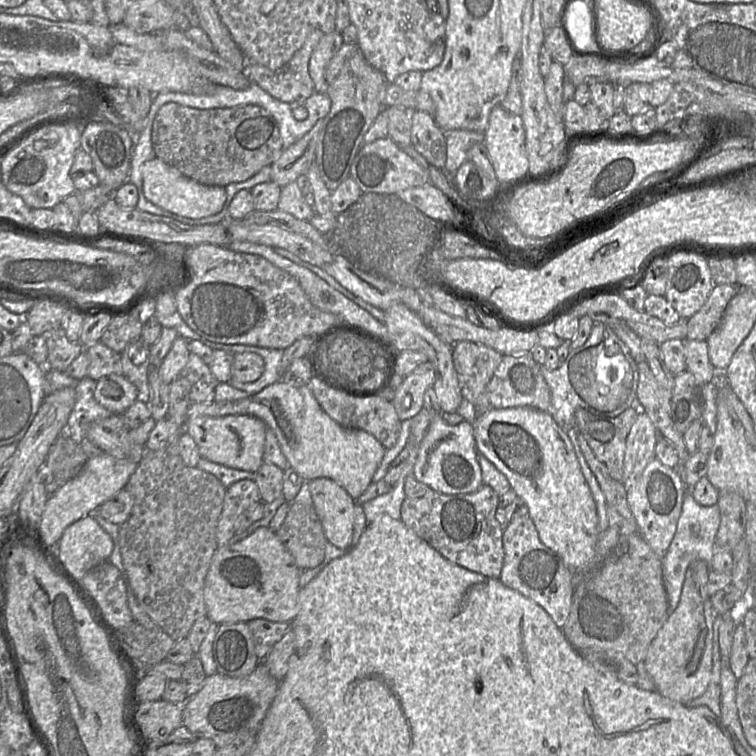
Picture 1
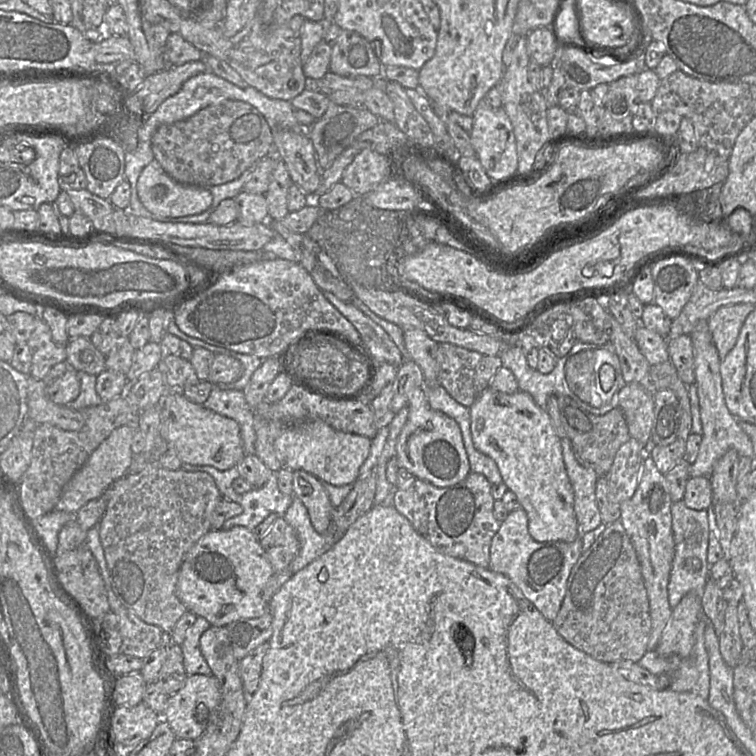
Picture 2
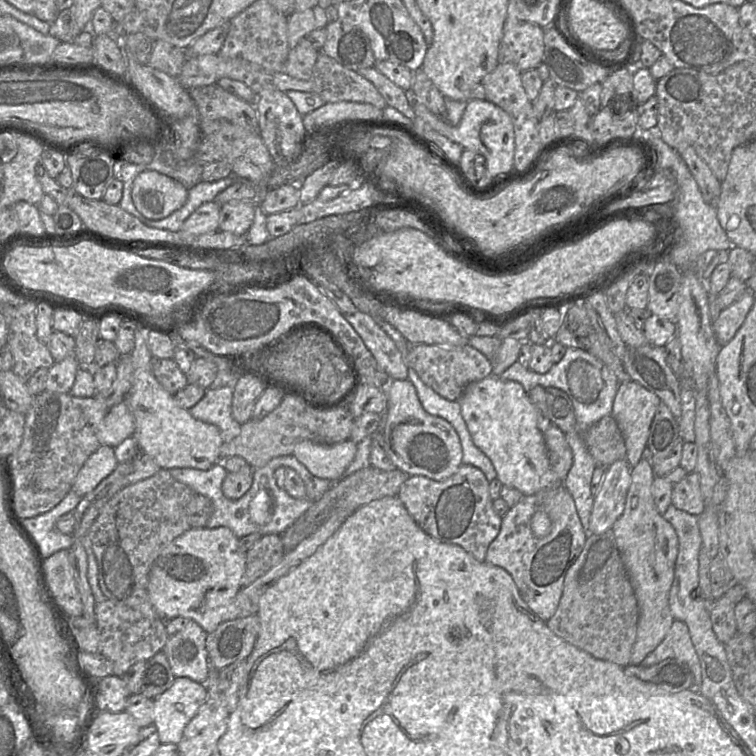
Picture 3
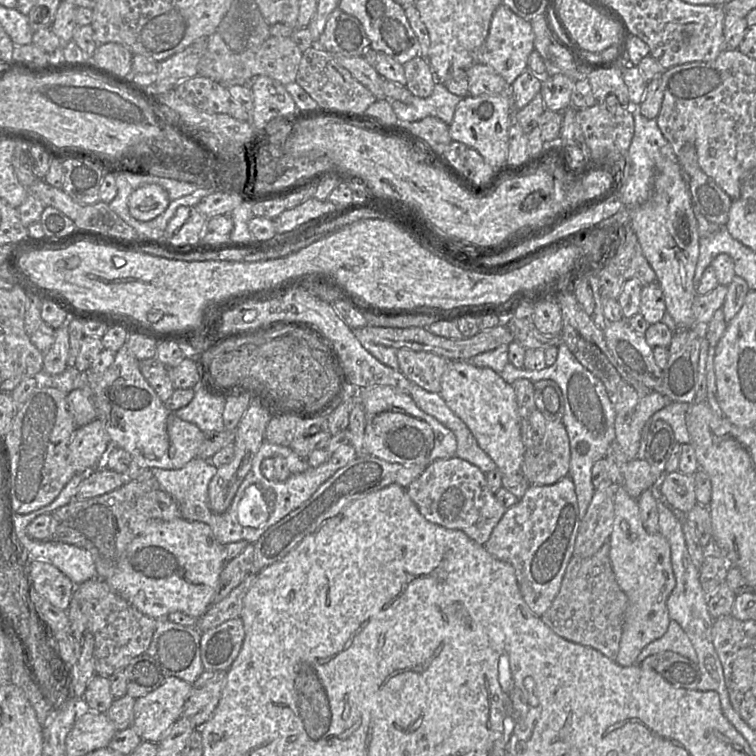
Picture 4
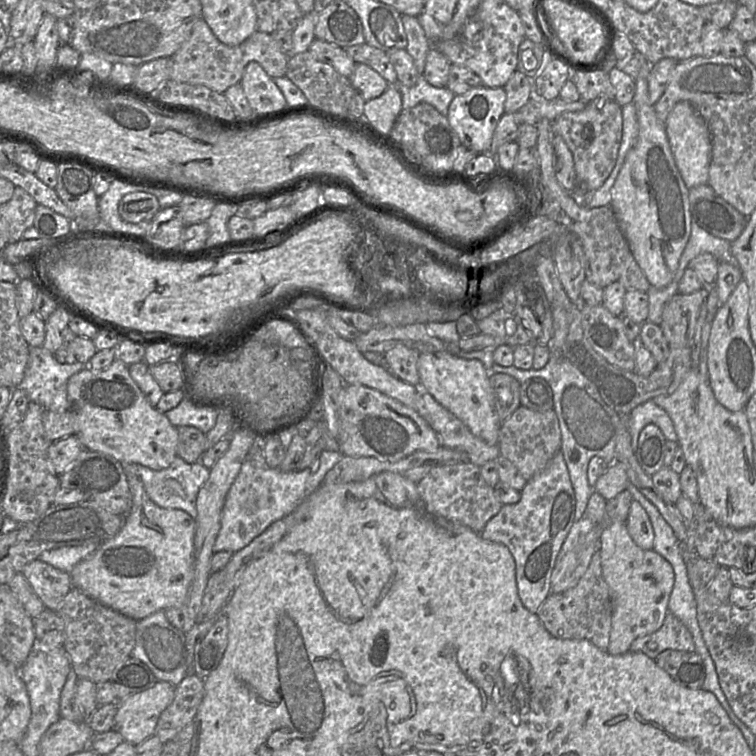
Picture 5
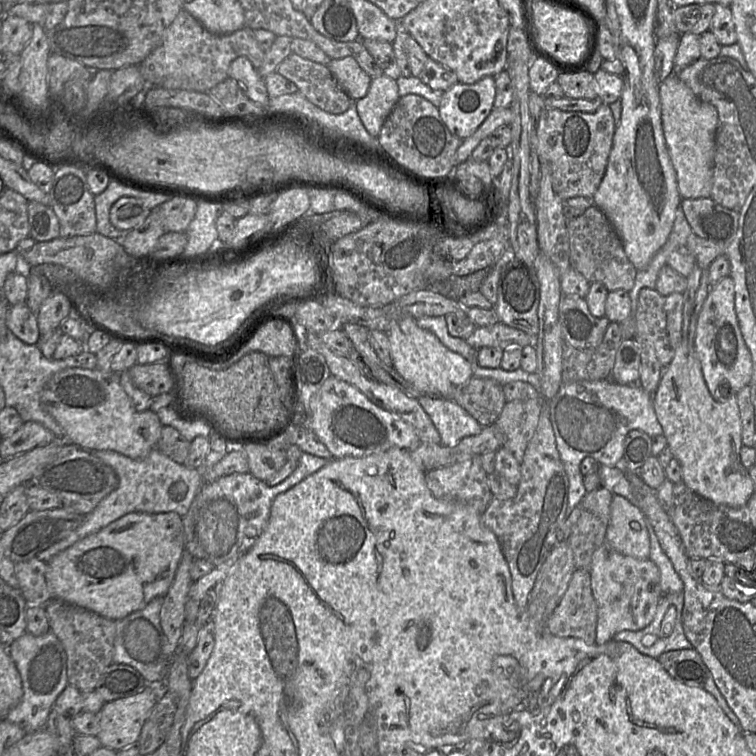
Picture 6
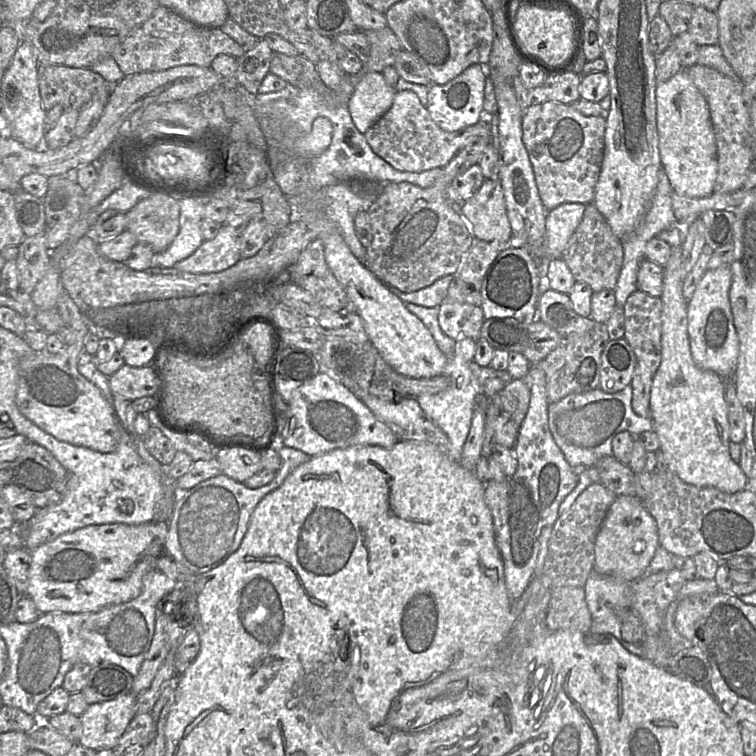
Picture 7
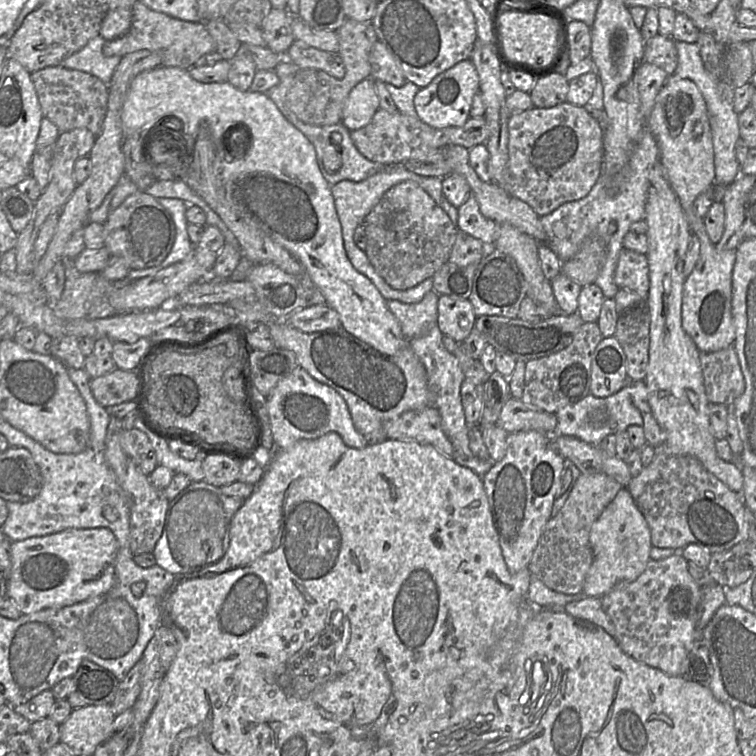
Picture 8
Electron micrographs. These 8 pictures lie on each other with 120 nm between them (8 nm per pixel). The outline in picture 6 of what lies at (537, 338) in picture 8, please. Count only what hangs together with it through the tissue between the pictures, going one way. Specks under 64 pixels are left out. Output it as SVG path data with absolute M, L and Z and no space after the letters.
M499 321L496 324L476 327L466 338L467 344L476 350L482 347L495 347L502 350L508 348L523 348L533 344L533 338L525 332Z

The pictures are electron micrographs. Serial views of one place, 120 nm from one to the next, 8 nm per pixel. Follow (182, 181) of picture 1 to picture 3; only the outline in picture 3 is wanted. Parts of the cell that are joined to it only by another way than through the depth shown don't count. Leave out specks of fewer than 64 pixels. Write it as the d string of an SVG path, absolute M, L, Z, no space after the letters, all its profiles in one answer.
M150 169L135 177L131 194L137 210L146 218L157 220L181 208L188 189L178 180Z

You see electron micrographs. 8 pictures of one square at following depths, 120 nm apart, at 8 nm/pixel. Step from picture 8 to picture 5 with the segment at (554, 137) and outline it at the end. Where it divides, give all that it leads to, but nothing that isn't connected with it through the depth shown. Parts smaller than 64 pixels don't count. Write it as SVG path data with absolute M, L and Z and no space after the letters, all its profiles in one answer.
M591 101L578 112L565 112L551 121L555 135L562 137L570 150L576 174L576 189L593 193L612 172L623 132L622 107L615 101Z

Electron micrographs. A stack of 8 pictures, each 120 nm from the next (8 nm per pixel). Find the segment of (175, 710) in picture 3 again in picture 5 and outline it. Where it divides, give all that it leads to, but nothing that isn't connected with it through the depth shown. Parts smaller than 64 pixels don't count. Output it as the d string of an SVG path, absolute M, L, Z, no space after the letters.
M157 681L151 688L119 701L113 730L134 746L153 736L159 716L174 699L174 689L169 682Z

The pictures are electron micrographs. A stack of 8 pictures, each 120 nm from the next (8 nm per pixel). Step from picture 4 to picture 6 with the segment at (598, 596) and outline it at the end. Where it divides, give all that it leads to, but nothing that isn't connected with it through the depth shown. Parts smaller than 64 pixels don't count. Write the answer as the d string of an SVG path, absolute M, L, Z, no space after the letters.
M588 568L576 569L559 604L546 622L549 633L596 644L597 604Z

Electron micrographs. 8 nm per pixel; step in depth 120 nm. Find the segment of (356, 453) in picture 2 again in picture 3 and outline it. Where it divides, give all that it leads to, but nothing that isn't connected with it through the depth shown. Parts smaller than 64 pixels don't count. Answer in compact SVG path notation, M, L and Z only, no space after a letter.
M350 439L334 444L303 440L294 446L292 455L314 476L336 482L345 475L356 450Z

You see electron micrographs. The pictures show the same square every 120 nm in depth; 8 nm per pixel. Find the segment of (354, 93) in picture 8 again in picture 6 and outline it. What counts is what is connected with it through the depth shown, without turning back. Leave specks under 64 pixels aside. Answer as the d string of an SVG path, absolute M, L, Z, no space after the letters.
M382 75L372 78L367 94L355 101L357 114L372 137L379 135L398 100L399 90L396 80Z

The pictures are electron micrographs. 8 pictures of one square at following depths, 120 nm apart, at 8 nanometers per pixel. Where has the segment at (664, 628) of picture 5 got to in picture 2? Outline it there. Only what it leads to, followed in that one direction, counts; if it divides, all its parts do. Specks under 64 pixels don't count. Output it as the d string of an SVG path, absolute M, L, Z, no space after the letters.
M655 650L647 651L645 655L638 661L638 664L654 675L667 675L671 680L670 690L675 692L690 692L700 696L703 699L708 699L710 688L710 674L708 666L708 654L703 652L703 657L693 657L693 652L690 657L682 658L679 656L662 657Z

